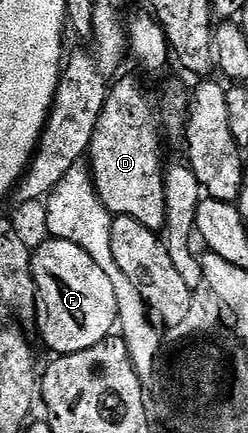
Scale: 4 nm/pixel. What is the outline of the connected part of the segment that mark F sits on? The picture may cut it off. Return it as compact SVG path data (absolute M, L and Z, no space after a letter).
M50 237L33 251L31 271L41 310L43 306L43 342L52 355L85 352L85 348L112 337L119 320L112 281L88 252L69 240Z

